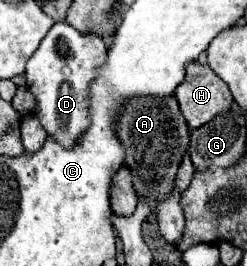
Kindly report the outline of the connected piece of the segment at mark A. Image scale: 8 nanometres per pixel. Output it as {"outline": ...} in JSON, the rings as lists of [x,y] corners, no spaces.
{"outline":[[[153,96],[145,100],[129,100],[129,104],[125,104],[117,120],[117,138],[125,148],[125,164],[133,174],[133,186],[137,196],[143,196],[151,204],[159,204],[173,192],[175,186],[179,188],[179,192],[183,192],[189,186],[195,172],[195,167],[187,154],[189,126],[181,116],[175,96],[169,96],[169,100],[153,100]]]}

